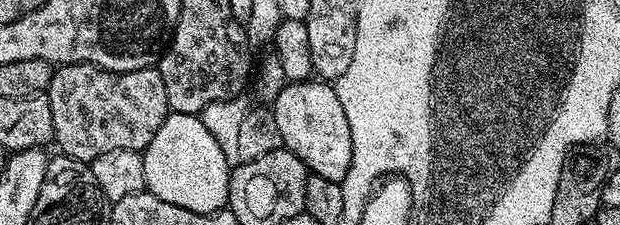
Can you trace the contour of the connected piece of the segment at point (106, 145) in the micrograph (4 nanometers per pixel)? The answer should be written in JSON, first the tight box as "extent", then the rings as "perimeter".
{"extent":[45,62,169,164],"perimeter":[[[88,62],[59,64],[51,71],[45,93],[53,112],[54,145],[88,164],[101,152],[146,150],[169,113],[165,80],[155,68],[113,72]]]}

